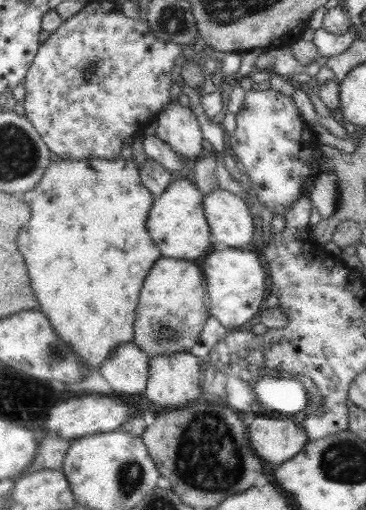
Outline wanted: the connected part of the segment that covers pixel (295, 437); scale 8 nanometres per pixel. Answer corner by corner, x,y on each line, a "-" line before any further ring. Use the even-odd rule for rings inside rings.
254,418
248,424
253,451
272,464
282,464
294,458
309,440
300,426
288,420

